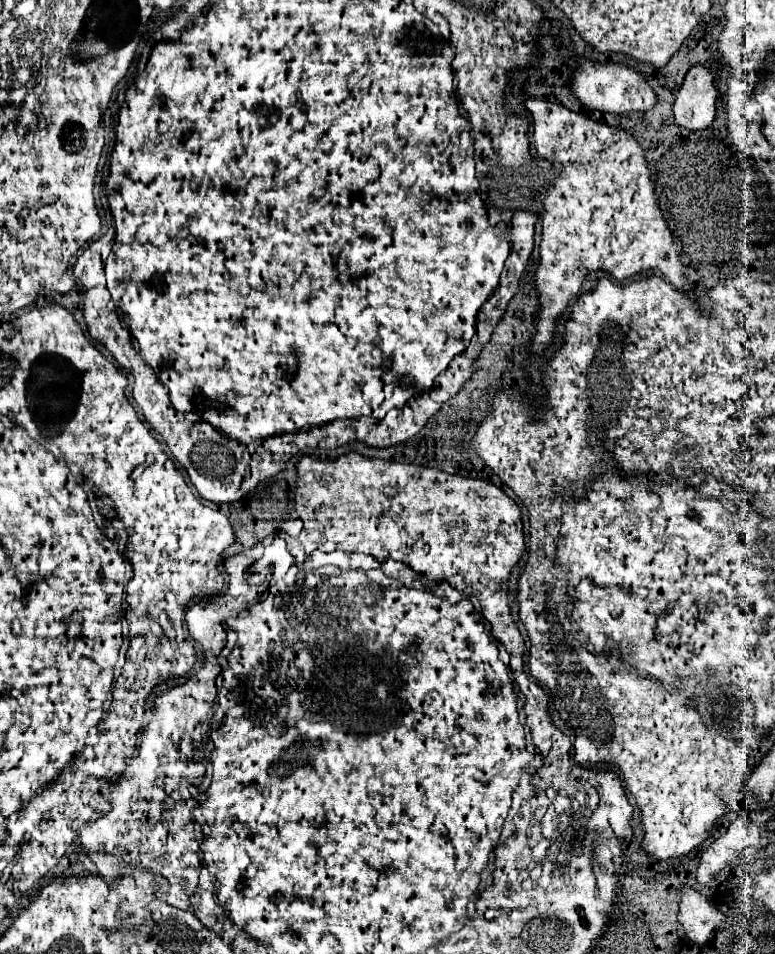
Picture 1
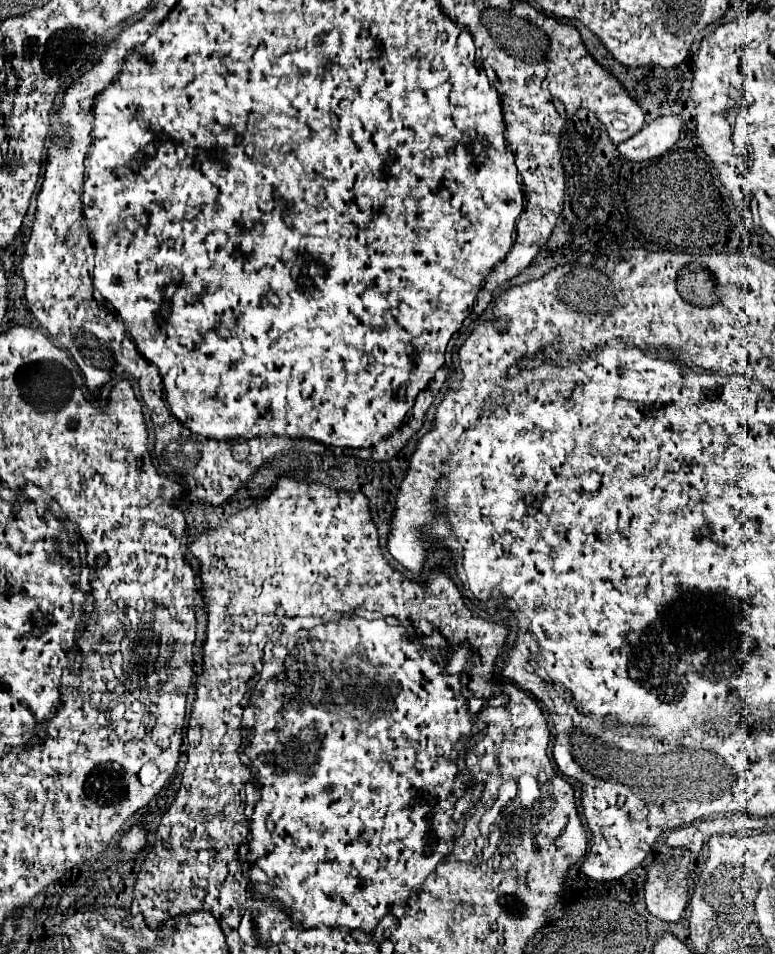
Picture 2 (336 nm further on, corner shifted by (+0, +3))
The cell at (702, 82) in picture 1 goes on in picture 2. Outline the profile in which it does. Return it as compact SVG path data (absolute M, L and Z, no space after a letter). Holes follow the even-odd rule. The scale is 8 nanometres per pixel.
M661 116L641 128L627 142L619 144L619 152L627 160L649 160L665 154L679 140L683 130L683 116Z

